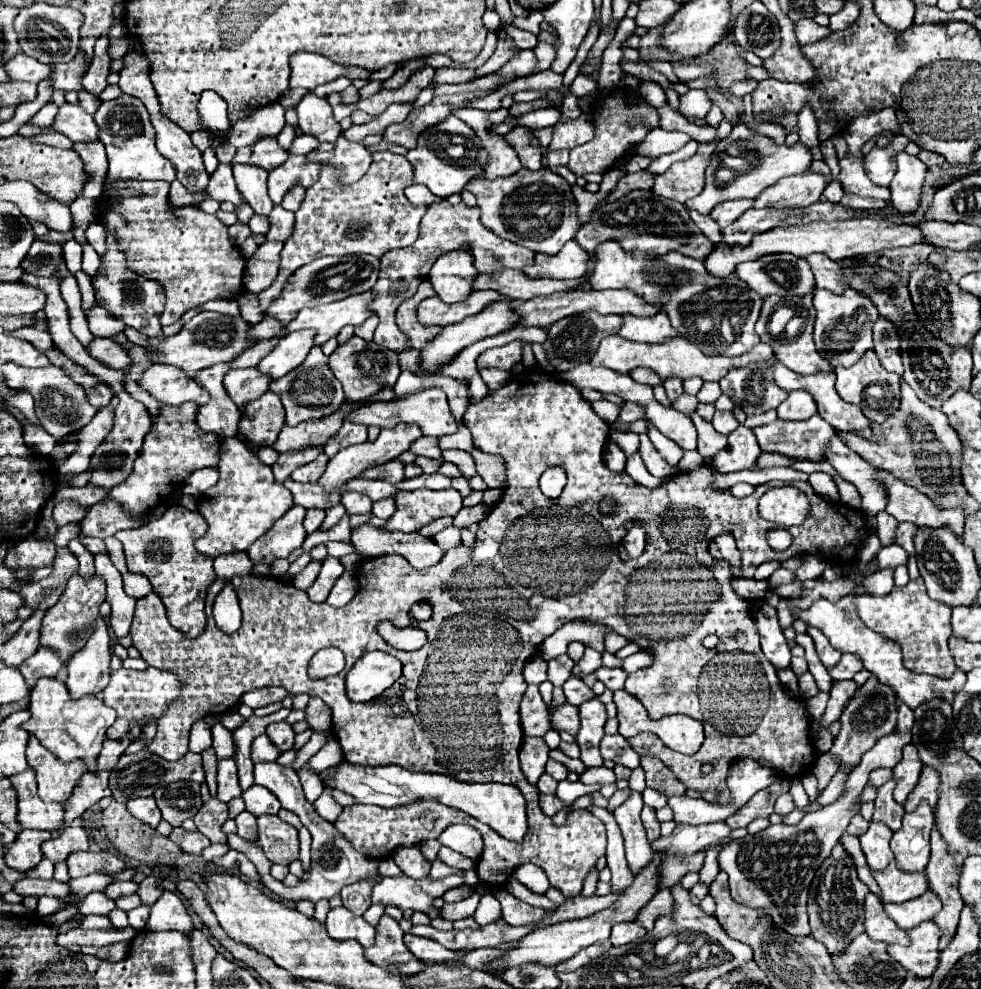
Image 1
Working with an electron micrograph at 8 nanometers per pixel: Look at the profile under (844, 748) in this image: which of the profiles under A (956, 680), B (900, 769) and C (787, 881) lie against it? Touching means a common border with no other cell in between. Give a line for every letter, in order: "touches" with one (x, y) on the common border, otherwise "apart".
A: touches (882, 681)
B: apart
C: touches (879, 738)

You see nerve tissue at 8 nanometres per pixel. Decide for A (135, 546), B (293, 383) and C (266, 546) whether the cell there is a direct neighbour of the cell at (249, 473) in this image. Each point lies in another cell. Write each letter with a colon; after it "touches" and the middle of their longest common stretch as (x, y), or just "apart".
A: touches (201, 536)
B: apart
C: touches (270, 527)

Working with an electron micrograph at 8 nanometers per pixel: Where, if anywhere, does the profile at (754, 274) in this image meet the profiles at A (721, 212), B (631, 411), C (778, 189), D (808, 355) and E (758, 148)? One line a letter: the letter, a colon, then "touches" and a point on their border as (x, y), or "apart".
A: apart
B: apart
C: apart
D: touches (778, 296)
E: apart

